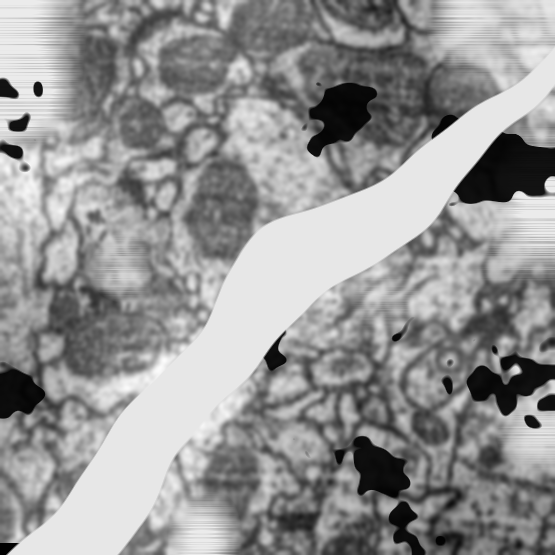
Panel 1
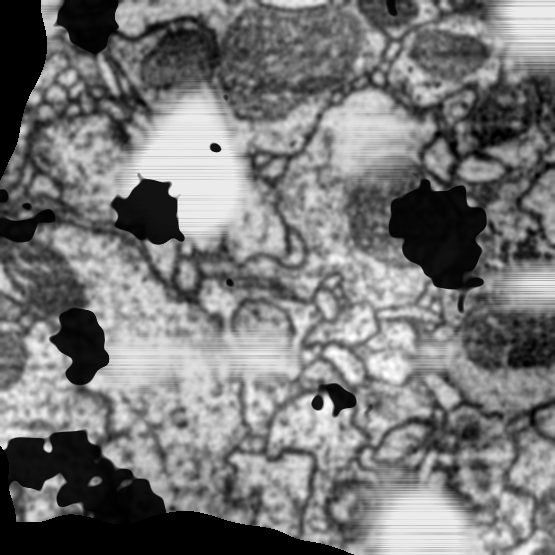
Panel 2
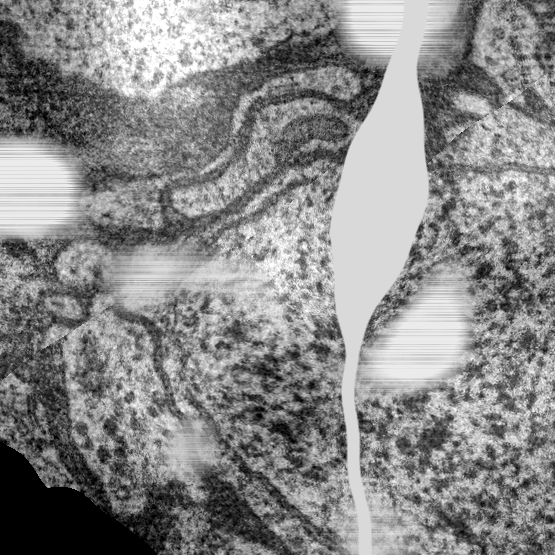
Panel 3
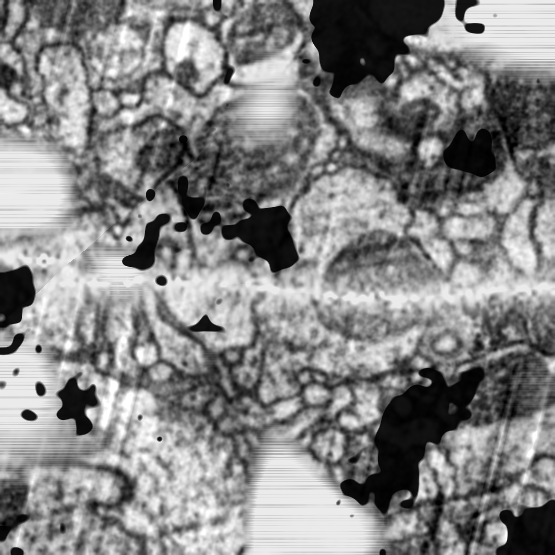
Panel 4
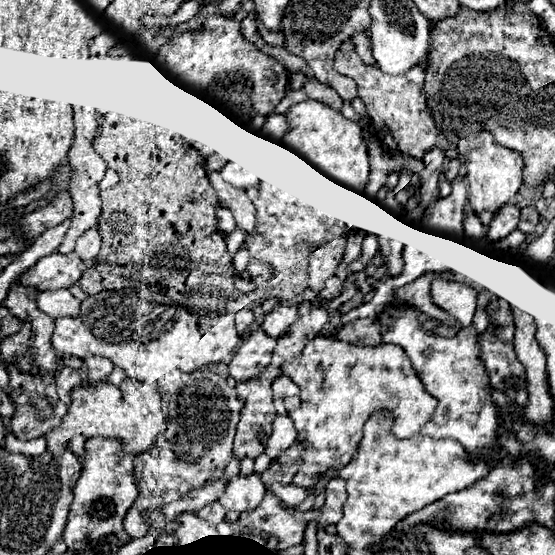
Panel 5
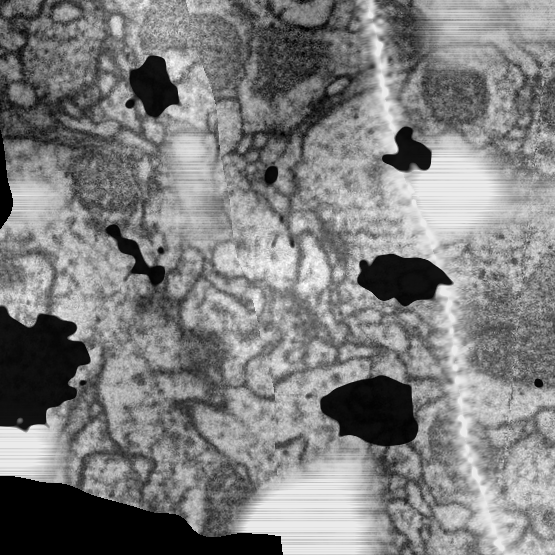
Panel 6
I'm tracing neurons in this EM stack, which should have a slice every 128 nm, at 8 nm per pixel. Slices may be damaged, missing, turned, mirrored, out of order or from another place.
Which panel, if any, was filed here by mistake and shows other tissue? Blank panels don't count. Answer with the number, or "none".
3

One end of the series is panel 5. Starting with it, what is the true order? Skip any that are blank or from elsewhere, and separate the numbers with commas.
5, 6, 1, 2, 4

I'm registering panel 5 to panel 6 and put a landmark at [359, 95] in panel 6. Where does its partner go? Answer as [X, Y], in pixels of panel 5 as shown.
[321, 111]

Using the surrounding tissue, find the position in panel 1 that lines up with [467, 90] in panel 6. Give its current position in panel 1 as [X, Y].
[185, 66]

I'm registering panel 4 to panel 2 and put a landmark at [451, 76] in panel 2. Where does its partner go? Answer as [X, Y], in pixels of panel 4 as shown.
[405, 141]

